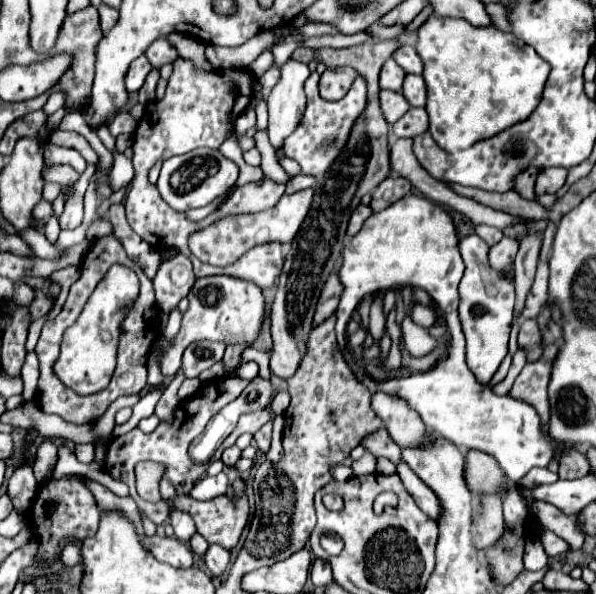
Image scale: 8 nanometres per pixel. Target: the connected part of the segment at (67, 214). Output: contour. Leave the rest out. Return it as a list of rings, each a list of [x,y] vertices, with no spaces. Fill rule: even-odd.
[[[88,164],[85,174],[82,174],[77,182],[63,186],[63,192],[67,194],[67,198],[65,198],[65,210],[59,216],[61,228],[77,228],[83,222],[83,194],[95,171],[95,166]]]

